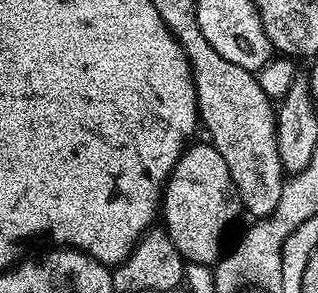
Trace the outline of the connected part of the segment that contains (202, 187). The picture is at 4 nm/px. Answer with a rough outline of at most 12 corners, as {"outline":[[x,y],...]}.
{"outline":[[188,146],[161,192],[190,262],[215,265],[241,200],[221,153]]}

